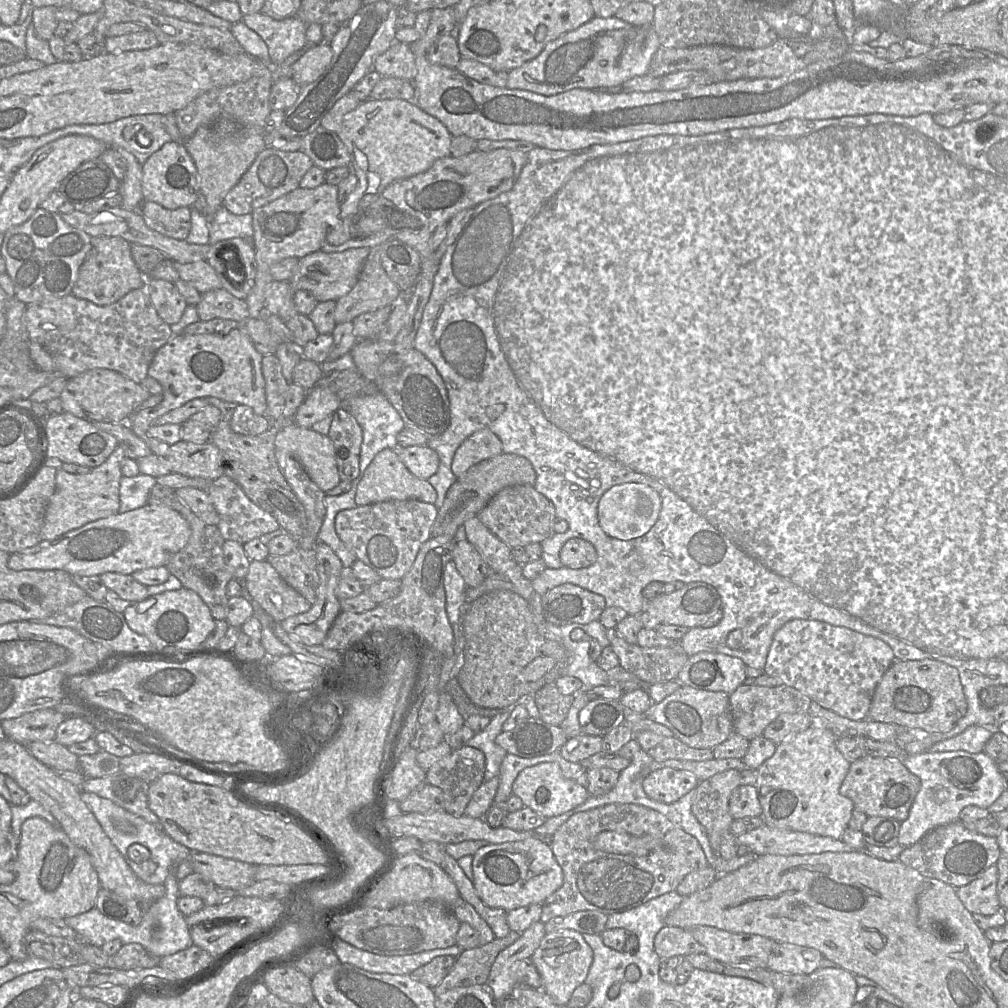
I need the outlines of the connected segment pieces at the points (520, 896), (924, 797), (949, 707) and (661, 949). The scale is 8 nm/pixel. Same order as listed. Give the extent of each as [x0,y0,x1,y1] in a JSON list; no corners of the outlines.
[[473,838,563,912],[898,751,1005,847],[868,659,967,733],[654,926,706,959]]

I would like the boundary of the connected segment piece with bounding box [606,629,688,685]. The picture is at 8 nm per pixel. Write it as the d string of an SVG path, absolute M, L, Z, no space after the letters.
M606 629L619 665L647 685L676 680L688 656L676 643L670 647L641 647L625 641L616 629Z

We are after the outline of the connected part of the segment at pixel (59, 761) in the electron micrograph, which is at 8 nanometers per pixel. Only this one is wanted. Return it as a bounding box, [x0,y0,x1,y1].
[25,741,81,771]

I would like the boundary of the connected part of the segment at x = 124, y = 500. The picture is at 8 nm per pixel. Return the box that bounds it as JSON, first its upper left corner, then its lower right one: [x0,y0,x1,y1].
[119,474,156,513]

